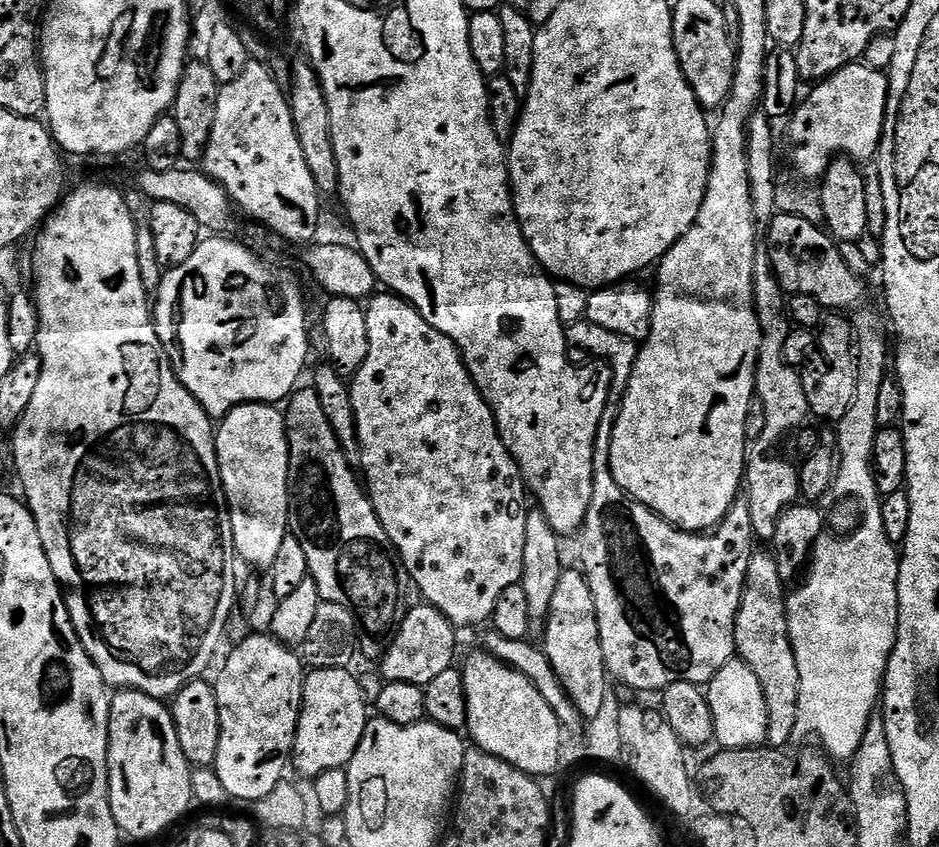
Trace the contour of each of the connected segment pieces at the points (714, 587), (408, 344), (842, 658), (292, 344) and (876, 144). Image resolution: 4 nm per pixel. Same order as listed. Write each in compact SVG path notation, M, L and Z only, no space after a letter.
M600 450L596 454L596 478L592 487L592 502L588 517L584 520L582 535L580 540L580 556L584 559L583 567L586 569L588 585L594 594L596 609L598 610L598 624L600 626L600 637L602 638L602 654L608 663L609 673L616 676L624 684L629 684L632 688L637 688L640 692L656 692L668 689L672 683L680 680L694 683L699 686L707 685L709 680L714 679L718 670L726 666L737 655L736 649L736 619L739 616L740 604L743 602L744 593L742 586L747 582L750 560L754 549L758 544L758 537L752 518L750 516L750 506L746 502L738 502L728 511L726 518L715 530L704 532L685 532L672 524L669 520L664 520L652 508L648 508L640 500L635 500L622 485L612 477L612 470L608 467L608 453Z
M376 294L367 301L366 304L366 330L370 333L370 356L366 358L366 362L362 362L362 366L351 377L350 380L350 395L352 398L352 411L356 415L356 433L358 445L364 451L364 472L362 468L362 476L366 481L366 491L371 499L372 504L376 507L378 518L383 522L386 534L390 534L390 538L394 542L394 546L400 552L400 557L404 560L404 567L408 569L411 579L425 592L427 599L435 604L437 608L443 612L452 624L455 624L457 629L464 630L464 628L472 628L475 624L484 624L493 619L496 614L496 607L498 606L498 598L502 598L502 594L508 591L510 586L521 583L524 575L524 555L526 554L526 522L528 521L528 513L530 505L528 505L528 496L530 500L530 488L526 483L526 477L520 470L519 464L516 462L516 457L512 455L511 447L506 443L505 437L502 435L500 425L496 422L496 414L492 411L492 407L484 399L484 393L481 392L480 387L472 380L471 374L468 372L468 365L465 364L463 356L460 354L460 349L457 348L456 343L451 340L446 334L442 334L438 330L434 330L434 326L430 326L430 322L426 322L426 318L421 312L416 311L416 307L403 296L395 294L384 294L388 296L380 296Z
M880 504L867 505L859 528L847 534L824 534L812 549L803 577L804 585L787 597L789 638L801 678L797 733L817 732L823 751L833 761L851 761L860 748L870 718L877 711L884 691L884 675L896 645L898 630L898 578L900 556L897 545L886 534Z
M204 238L199 246L186 258L186 262L179 264L177 268L169 268L163 273L161 286L154 296L154 319L156 330L161 333L165 341L176 339L176 348L180 351L178 356L178 375L180 381L192 391L192 397L204 407L204 411L213 418L223 418L230 410L234 410L240 404L274 404L279 405L287 401L292 393L297 391L301 383L300 375L308 364L308 304L304 301L304 288L300 280L288 268L275 268L267 264L260 256L255 256L250 249L236 238Z
M865 62L847 64L827 80L819 81L813 88L816 89L809 96L807 93L797 103L787 121L788 140L792 144L797 144L792 160L796 163L797 170L801 172L799 175L808 182L819 181L841 153L857 162L871 161L880 150L880 140L884 137L884 119L888 109L888 76L881 69L872 68Z

